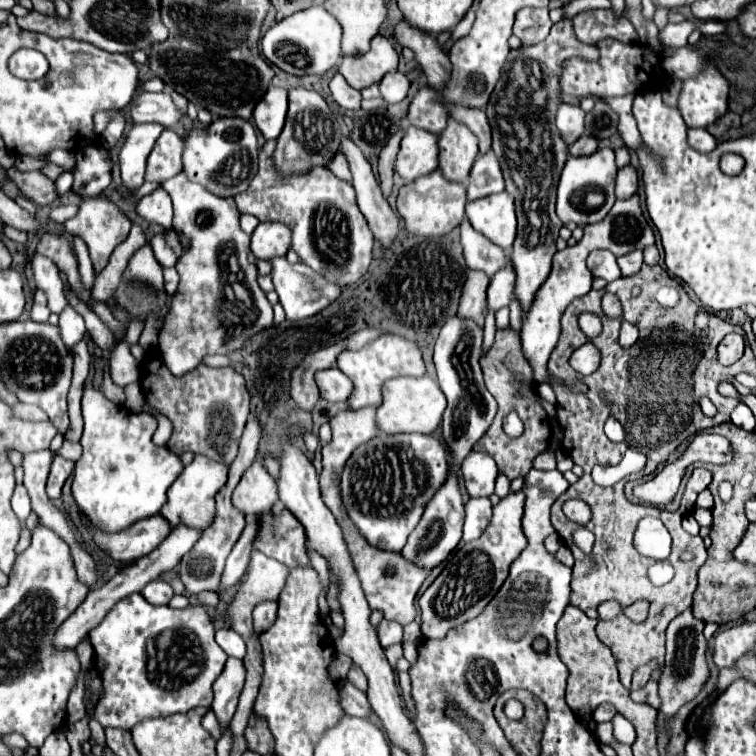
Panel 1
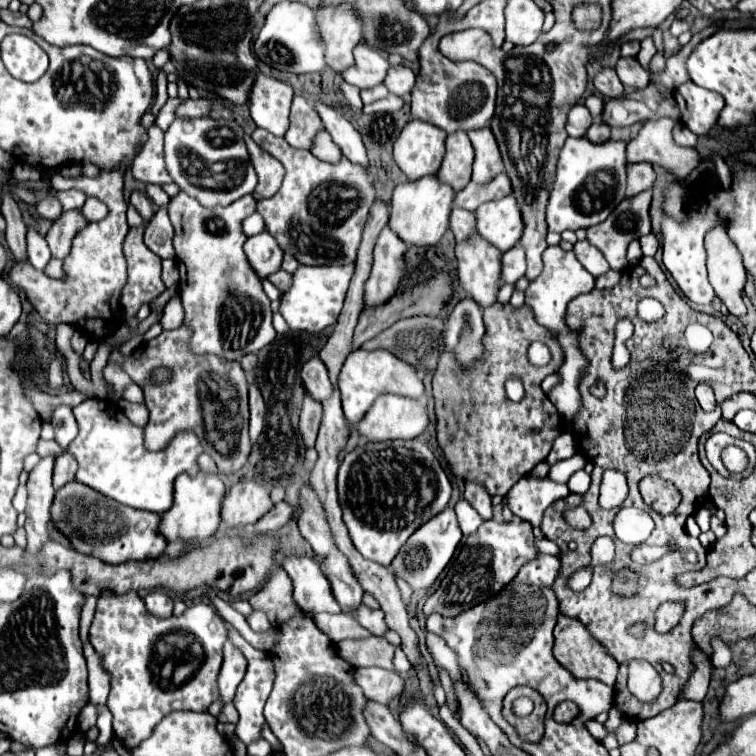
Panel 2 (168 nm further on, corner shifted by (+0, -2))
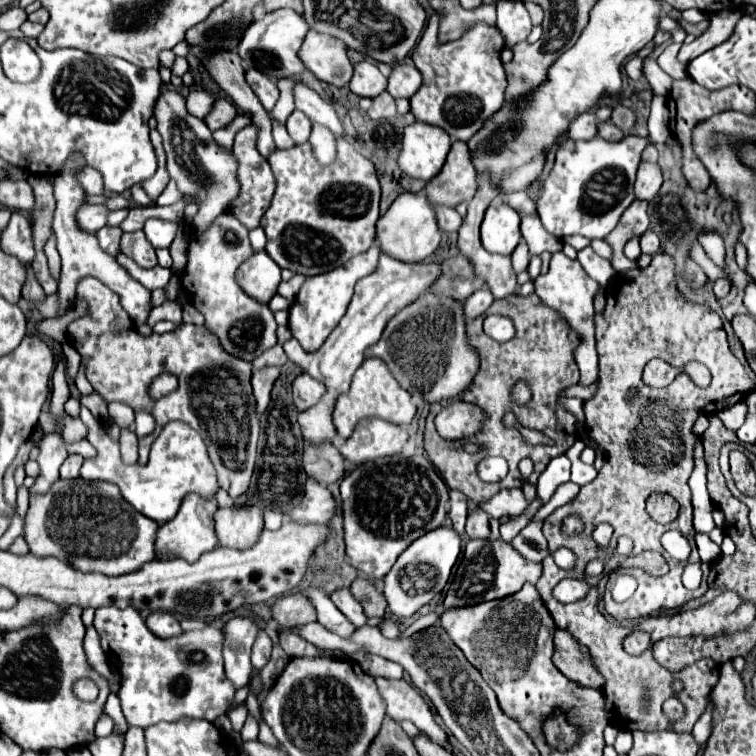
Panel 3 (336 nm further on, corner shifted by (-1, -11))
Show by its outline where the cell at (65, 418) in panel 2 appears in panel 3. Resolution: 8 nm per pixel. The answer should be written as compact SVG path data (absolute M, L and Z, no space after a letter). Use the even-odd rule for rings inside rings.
M78 440L78 442L68 442L66 444L68 454L80 454L84 458L92 458L94 456L94 448L88 440Z

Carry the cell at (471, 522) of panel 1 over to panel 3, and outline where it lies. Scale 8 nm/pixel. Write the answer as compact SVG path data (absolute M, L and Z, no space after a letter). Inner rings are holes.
M450 490L450 518L452 526L458 534L464 534L464 524L466 524L466 514L468 514L468 500L464 494Z

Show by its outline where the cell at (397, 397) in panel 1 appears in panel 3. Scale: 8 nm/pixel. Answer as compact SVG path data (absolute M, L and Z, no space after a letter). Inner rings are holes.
M364 418L356 424L354 434L344 440L338 450L354 464L400 454L408 442L408 430L382 418Z

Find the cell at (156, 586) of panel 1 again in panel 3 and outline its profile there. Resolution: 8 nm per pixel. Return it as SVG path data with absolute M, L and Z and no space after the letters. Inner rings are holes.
M162 610L152 612L146 618L146 626L160 638L172 638L172 636L182 634L182 628L180 628L178 620L170 612L162 612Z

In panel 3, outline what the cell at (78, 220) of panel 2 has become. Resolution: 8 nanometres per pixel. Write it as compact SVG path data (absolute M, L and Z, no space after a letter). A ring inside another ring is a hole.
M84 204L84 208L78 208L76 212L76 222L84 232L98 232L102 226L106 226L106 216L108 216L108 208L104 204Z

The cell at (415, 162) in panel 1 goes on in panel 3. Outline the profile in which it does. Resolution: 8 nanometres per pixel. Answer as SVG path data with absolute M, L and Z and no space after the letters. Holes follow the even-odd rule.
M414 122L404 128L398 166L406 176L428 182L442 170L450 146L450 136L442 128Z

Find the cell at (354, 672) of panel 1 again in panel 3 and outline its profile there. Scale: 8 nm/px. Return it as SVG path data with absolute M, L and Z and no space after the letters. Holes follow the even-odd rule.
M374 678L378 684L378 692L386 704L386 716L392 720L410 720L426 732L434 742L446 746L446 732L434 722L430 706L422 698L422 694L410 686L406 680L390 680L390 678Z

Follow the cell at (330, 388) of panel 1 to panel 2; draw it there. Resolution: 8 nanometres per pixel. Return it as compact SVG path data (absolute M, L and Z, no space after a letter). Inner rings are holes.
M313 357L303 365L301 379L303 379L303 387L305 387L307 395L315 401L327 399L333 391L329 375L327 375L327 367L323 365L323 361L319 357Z

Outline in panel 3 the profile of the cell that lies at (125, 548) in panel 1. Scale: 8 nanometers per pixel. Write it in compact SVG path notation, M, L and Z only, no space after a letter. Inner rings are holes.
M82 478L76 480L58 480L48 494L30 498L30 508L24 524L24 538L28 548L36 556L56 556L60 560L68 560L74 568L82 572L98 572L106 576L120 576L126 572L136 572L142 564L156 558L156 532L158 524L140 512L136 512L126 500L120 496L114 484L88 482Z

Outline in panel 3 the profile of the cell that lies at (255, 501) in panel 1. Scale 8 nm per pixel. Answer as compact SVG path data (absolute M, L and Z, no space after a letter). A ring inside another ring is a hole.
M258 506L218 508L214 522L222 546L248 548L264 528L264 512Z

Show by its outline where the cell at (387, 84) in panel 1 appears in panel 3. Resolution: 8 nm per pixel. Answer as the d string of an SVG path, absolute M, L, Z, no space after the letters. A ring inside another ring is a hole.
M396 64L390 78L388 78L386 90L394 98L412 98L418 92L420 86L422 86L422 76L420 76L416 66L412 66L412 64Z

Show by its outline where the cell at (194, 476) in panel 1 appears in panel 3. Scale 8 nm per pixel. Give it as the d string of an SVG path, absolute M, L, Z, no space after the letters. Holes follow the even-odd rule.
M188 494L184 498L184 502L180 504L178 514L160 526L158 530L158 538L156 538L156 554L158 558L166 560L166 558L182 558L188 562L198 560L204 552L210 552L218 546L218 538L214 532L214 514L218 510L218 502L216 500L202 500L200 496Z

